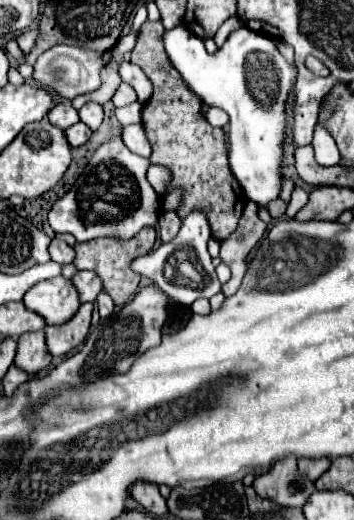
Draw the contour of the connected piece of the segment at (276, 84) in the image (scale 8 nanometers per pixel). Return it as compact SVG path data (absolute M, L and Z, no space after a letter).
M179 25L171 31L165 31L163 35L165 51L173 63L173 67L181 73L183 81L189 85L191 91L195 91L203 103L217 105L229 115L229 167L233 177L243 187L245 195L255 201L257 205L271 203L271 197L279 197L281 193L281 163L283 163L283 141L285 141L285 127L287 127L287 99L289 93L295 89L295 67L281 55L275 41L271 37L265 37L257 31L251 31L249 27L241 27L229 35L225 45L215 53L209 55L205 51L205 45L197 35L193 35L187 27Z

